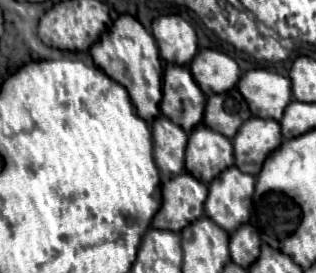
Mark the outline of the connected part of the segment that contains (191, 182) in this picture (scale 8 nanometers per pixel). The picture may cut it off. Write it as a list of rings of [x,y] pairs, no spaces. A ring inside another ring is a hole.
[[[179,174],[161,184],[161,208],[153,218],[153,226],[159,230],[181,232],[189,222],[203,216],[203,204],[207,198],[207,186],[191,174]]]

